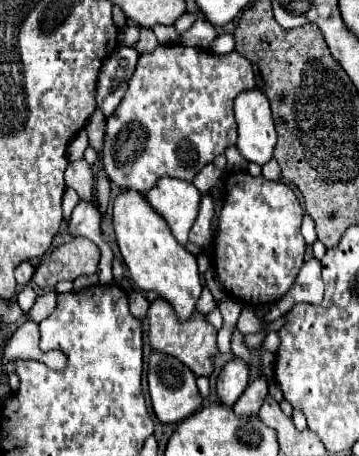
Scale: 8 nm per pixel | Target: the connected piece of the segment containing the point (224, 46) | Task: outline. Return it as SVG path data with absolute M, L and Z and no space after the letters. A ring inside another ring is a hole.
M220 32L220 34L216 36L216 40L212 42L210 50L212 50L214 54L228 54L228 52L232 52L232 50L234 50L234 38L232 38L232 34Z

